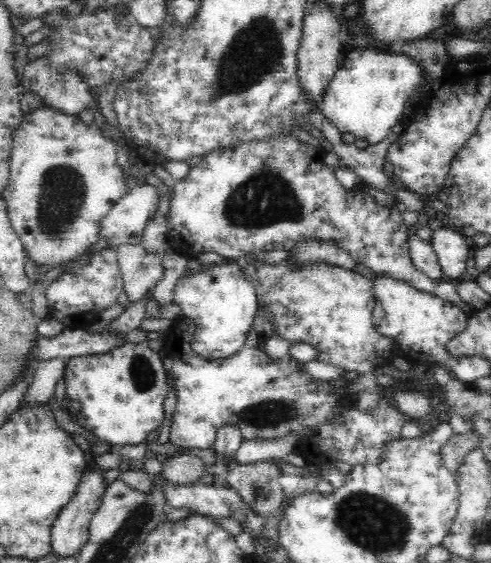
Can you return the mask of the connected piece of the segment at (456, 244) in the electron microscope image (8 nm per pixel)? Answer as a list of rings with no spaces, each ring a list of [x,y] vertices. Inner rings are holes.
[[[442,227],[434,231],[431,242],[443,275],[458,279],[465,273],[467,259],[469,259],[469,246],[466,236],[449,227]]]

